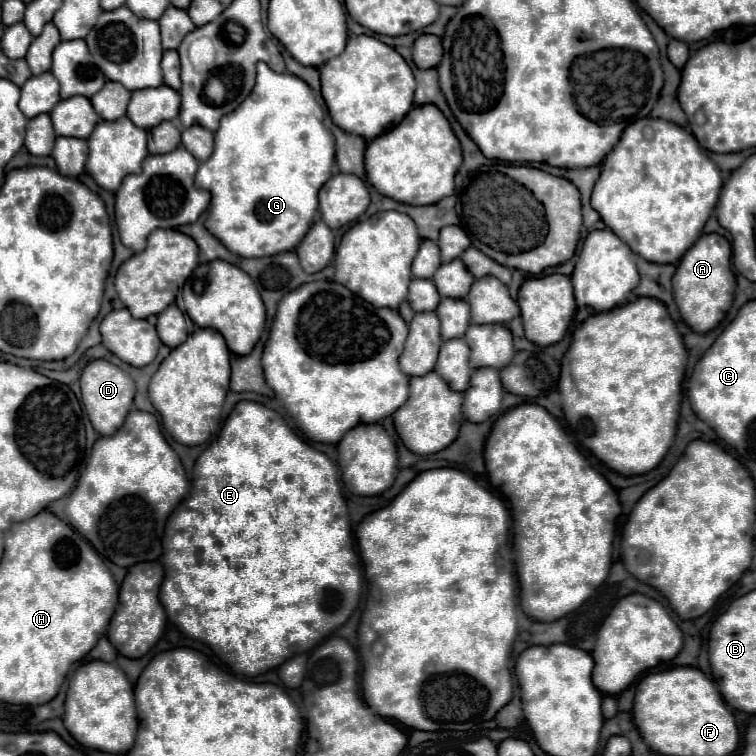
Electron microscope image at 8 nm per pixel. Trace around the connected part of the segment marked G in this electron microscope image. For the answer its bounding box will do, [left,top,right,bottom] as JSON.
[195,63,335,257]

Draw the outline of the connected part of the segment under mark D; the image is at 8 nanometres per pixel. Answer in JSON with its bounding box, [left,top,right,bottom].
[81,359,135,435]

